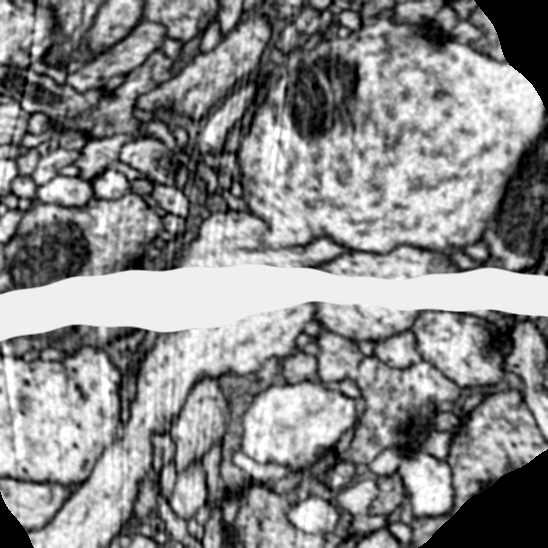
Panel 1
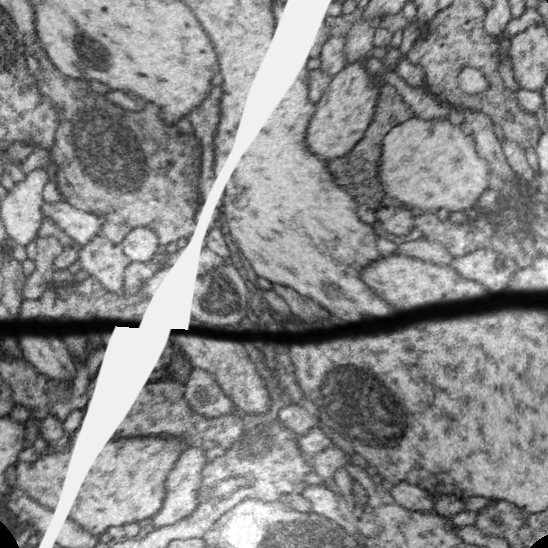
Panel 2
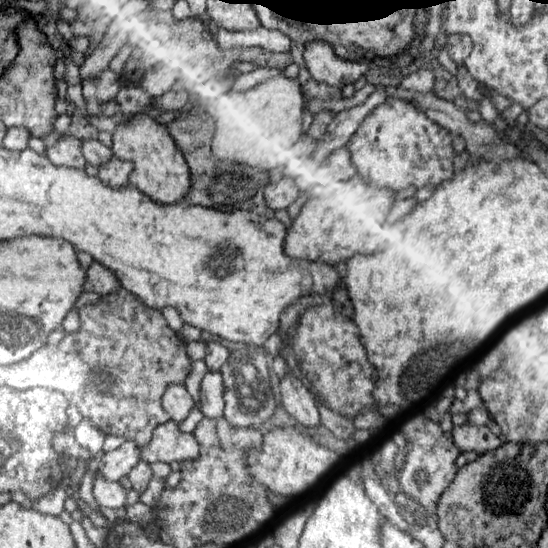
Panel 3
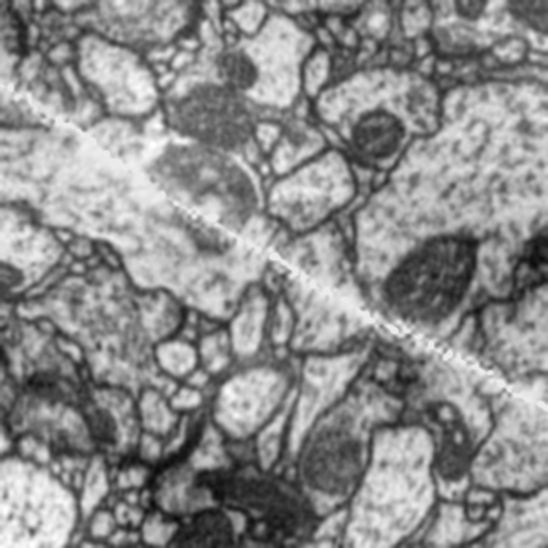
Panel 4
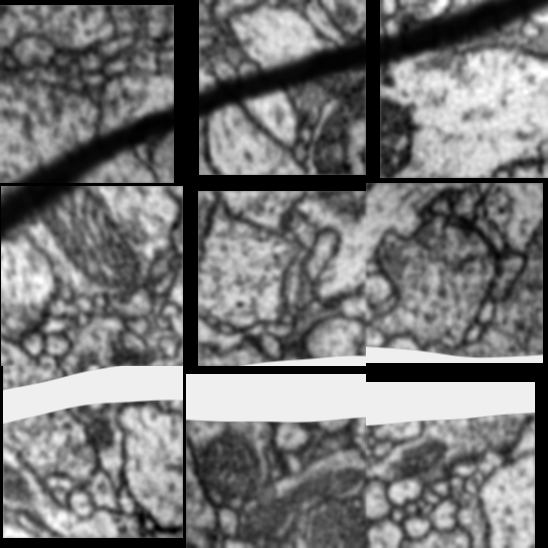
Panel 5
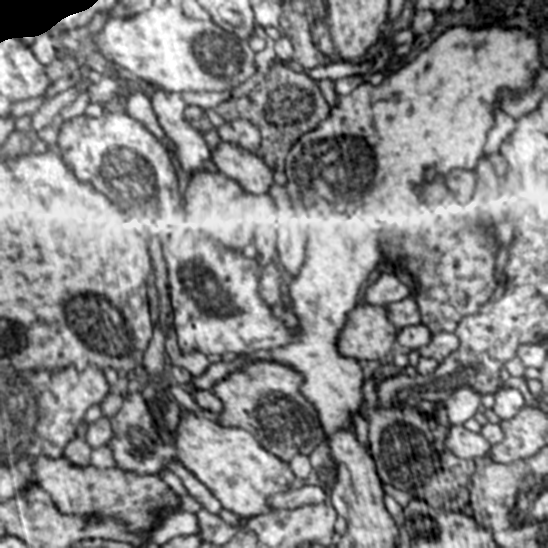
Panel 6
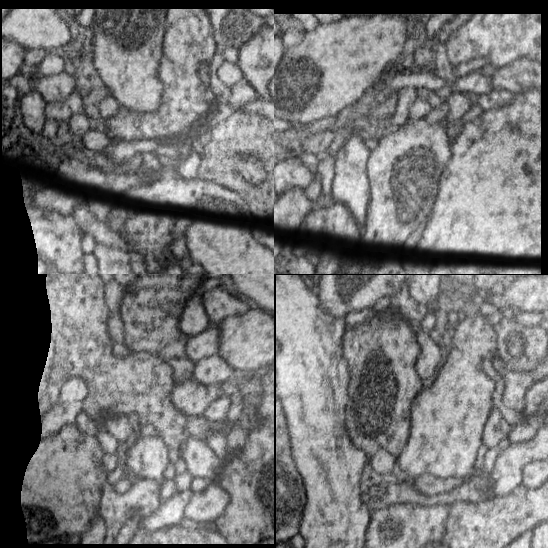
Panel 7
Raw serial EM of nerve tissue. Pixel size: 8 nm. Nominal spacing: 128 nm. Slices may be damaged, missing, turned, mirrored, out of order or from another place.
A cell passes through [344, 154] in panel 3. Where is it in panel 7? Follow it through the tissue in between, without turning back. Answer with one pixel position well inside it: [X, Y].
[286, 215]

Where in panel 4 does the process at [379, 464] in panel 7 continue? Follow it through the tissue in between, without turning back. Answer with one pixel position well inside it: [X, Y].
[331, 528]

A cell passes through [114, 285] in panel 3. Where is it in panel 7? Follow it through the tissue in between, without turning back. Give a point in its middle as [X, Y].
[114, 267]

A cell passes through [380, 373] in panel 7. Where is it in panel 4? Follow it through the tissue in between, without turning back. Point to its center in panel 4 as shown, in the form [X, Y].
[338, 451]

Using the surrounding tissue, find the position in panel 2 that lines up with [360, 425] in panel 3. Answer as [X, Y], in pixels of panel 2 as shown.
[278, 359]

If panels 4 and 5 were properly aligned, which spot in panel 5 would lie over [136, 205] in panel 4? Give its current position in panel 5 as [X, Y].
[432, 145]

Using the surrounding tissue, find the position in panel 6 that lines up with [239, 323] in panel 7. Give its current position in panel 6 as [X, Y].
[385, 309]

